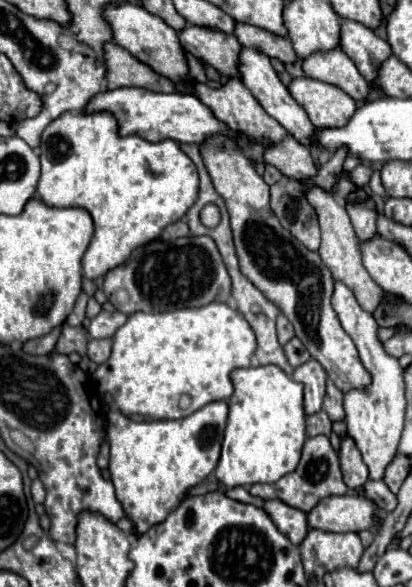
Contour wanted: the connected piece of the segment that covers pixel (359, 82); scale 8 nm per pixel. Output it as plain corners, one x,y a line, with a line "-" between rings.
341,49
315,51
303,59
301,67
307,77
339,87
359,103
369,95
369,83
359,75
355,63

